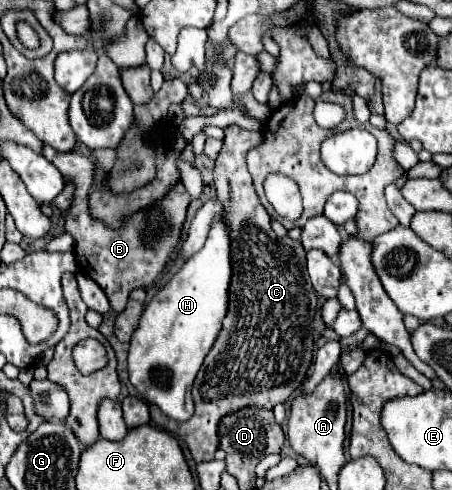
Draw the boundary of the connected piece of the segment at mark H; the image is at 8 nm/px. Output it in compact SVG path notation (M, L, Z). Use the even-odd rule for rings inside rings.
M220 219L212 225L206 245L152 297L138 329L132 333L128 353L130 383L142 399L158 405L170 419L186 421L194 415L190 389L228 311L230 277L230 239L226 223Z

